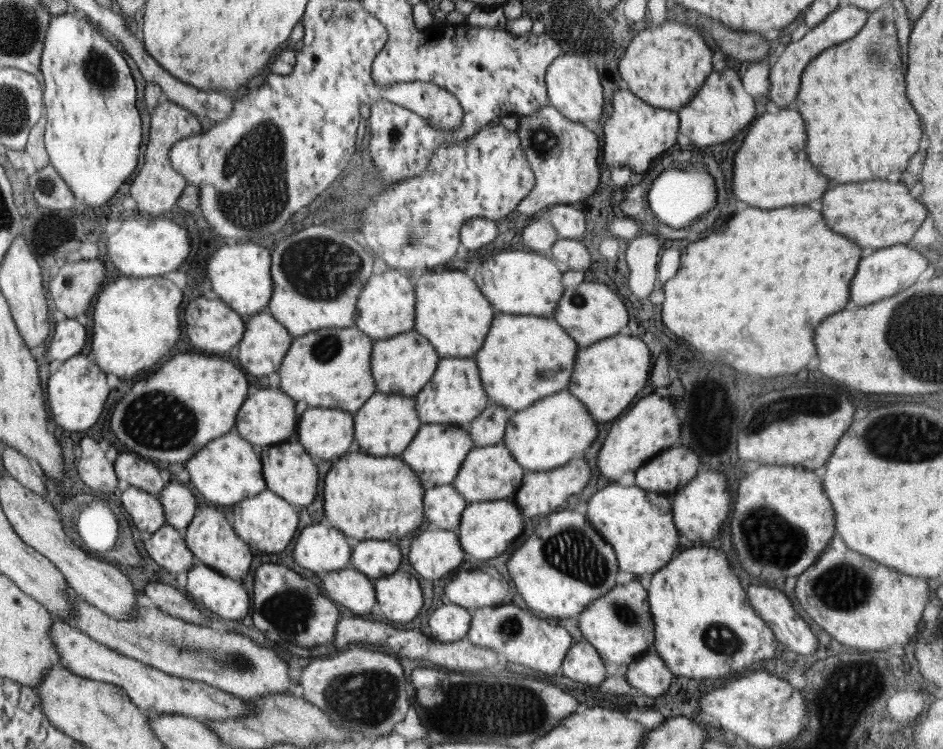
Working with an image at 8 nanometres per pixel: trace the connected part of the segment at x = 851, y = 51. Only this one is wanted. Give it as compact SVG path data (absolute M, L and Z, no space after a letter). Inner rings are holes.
M882 8L870 12L862 30L854 38L822 51L801 74L796 109L806 126L806 154L820 174L826 174L836 184L886 179L892 172L904 172L912 156L920 148L922 128L918 114L910 106L904 88L904 68L900 58L895 11Z

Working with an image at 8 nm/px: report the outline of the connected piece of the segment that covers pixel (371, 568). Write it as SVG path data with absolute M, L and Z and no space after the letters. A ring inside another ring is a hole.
M368 540L352 550L350 561L350 566L368 578L382 578L398 570L402 564L402 552L396 548L396 542Z

